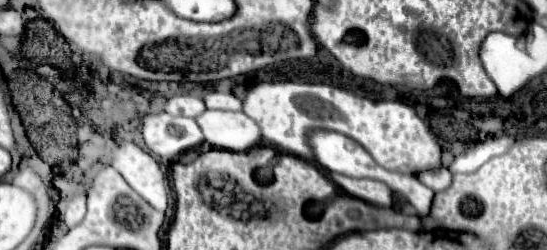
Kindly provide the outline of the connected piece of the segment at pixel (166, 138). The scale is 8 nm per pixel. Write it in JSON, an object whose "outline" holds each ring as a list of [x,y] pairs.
{"outline":[[[155,113],[143,119],[143,139],[149,151],[163,161],[177,161],[183,151],[189,151],[205,141],[201,127],[193,117],[175,117]]]}

